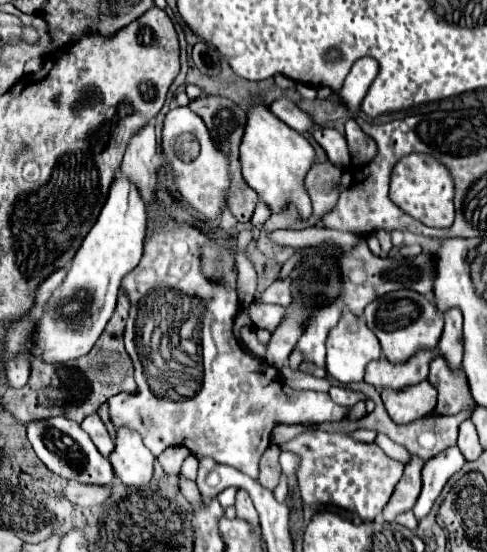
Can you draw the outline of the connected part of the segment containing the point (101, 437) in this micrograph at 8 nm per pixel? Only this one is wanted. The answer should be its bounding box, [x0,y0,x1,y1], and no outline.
[81,413,115,457]

